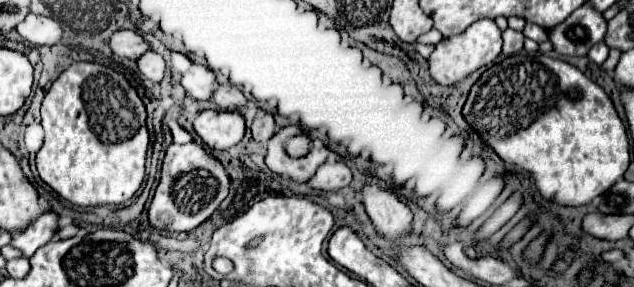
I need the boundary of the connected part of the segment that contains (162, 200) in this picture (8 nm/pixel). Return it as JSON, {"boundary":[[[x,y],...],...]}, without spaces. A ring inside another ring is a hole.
{"boundary":[[[190,141],[186,145],[172,143],[166,149],[162,177],[148,209],[150,225],[166,231],[190,231],[204,223],[216,211],[216,207],[226,199],[228,187],[230,179],[222,163],[202,145],[198,145],[196,141]]]}

